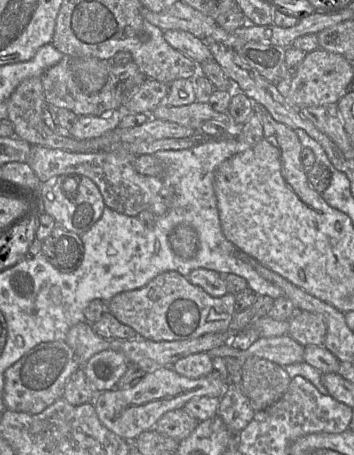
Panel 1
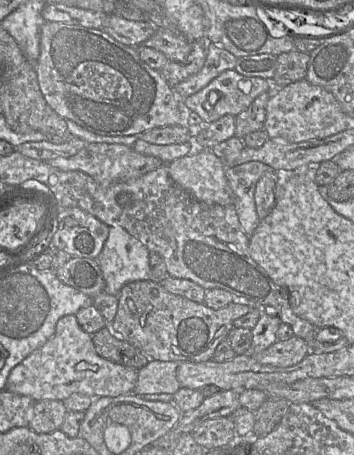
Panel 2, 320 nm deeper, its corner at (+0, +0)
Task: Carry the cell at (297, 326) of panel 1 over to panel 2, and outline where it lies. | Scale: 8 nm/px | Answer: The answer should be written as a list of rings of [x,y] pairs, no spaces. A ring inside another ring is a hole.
[[[294,335],[290,339],[276,341],[265,350],[253,354],[261,364],[275,367],[290,367],[301,362],[309,353],[307,343]]]

